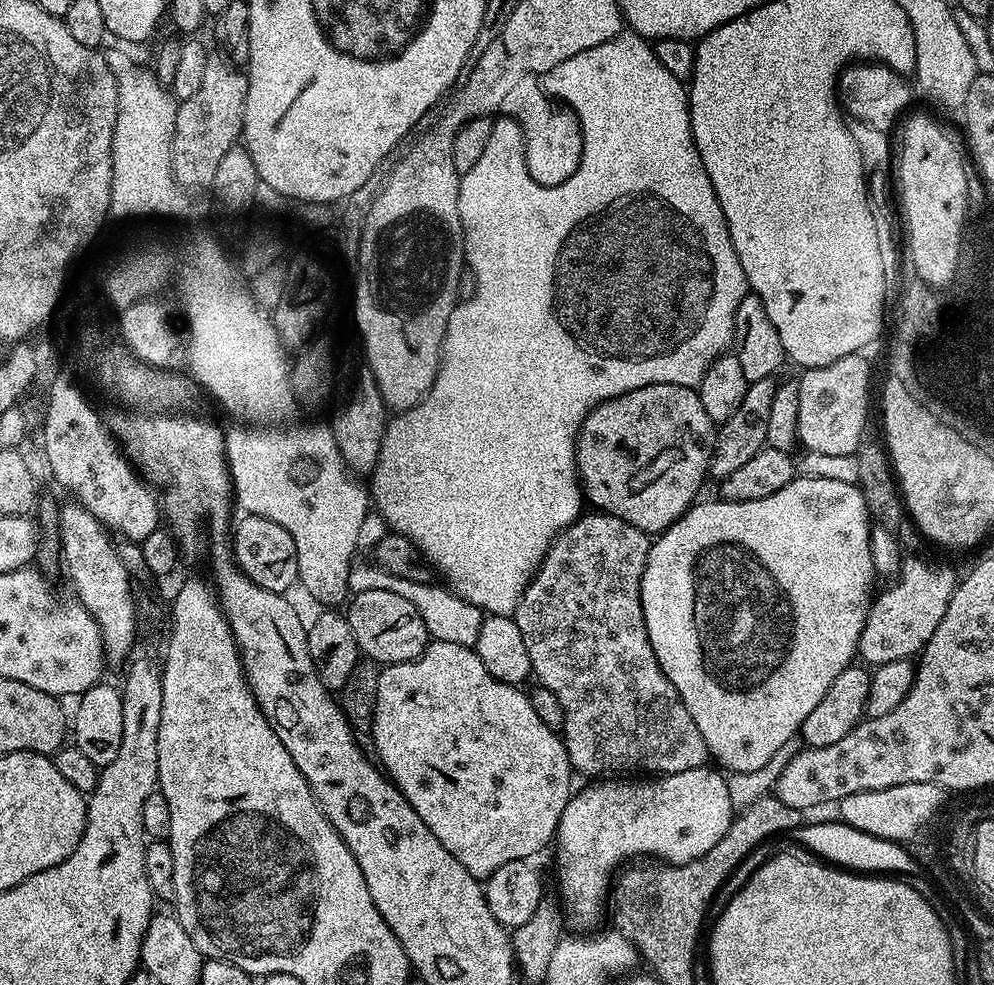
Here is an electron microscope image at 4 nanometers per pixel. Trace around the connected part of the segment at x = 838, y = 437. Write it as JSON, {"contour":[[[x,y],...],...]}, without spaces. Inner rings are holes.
{"contour":[[[852,352],[848,356],[838,358],[838,362],[830,362],[821,368],[806,368],[799,373],[798,383],[800,385],[800,402],[798,404],[798,440],[801,445],[805,444],[808,452],[817,452],[826,455],[850,455],[859,449],[865,439],[864,427],[868,424],[868,399],[872,396],[872,368],[868,365],[868,360],[860,352]]]}

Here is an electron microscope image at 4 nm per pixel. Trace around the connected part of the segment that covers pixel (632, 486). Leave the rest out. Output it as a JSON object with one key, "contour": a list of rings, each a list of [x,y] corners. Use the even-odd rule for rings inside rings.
{"contour":[[[651,384],[630,390],[617,400],[599,404],[584,420],[576,438],[576,471],[583,495],[593,509],[617,516],[630,526],[649,534],[659,534],[697,503],[704,479],[709,479],[708,463],[716,445],[717,425],[702,407],[696,388],[677,384]]]}

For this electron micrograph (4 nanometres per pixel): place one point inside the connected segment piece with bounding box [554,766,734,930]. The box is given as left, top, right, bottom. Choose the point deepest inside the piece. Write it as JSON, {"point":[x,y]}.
{"point":[676,818]}

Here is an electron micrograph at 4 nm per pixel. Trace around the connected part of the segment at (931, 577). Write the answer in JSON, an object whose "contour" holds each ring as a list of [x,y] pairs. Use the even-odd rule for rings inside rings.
{"contour":[[[908,558],[891,582],[893,584],[881,596],[879,593],[873,599],[862,626],[858,656],[868,666],[907,660],[923,652],[926,642],[930,642],[930,634],[938,630],[942,614],[946,614],[946,606],[950,606],[958,576],[940,564]]]}

